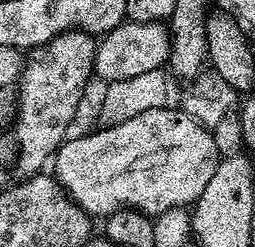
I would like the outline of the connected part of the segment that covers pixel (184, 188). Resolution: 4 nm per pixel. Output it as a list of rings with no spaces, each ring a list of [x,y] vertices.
[[[174,108],[144,110],[136,118],[102,126],[106,128],[99,132],[67,139],[54,153],[53,175],[94,218],[126,209],[155,218],[174,207],[194,205],[216,172],[220,155],[213,131],[187,112]]]

